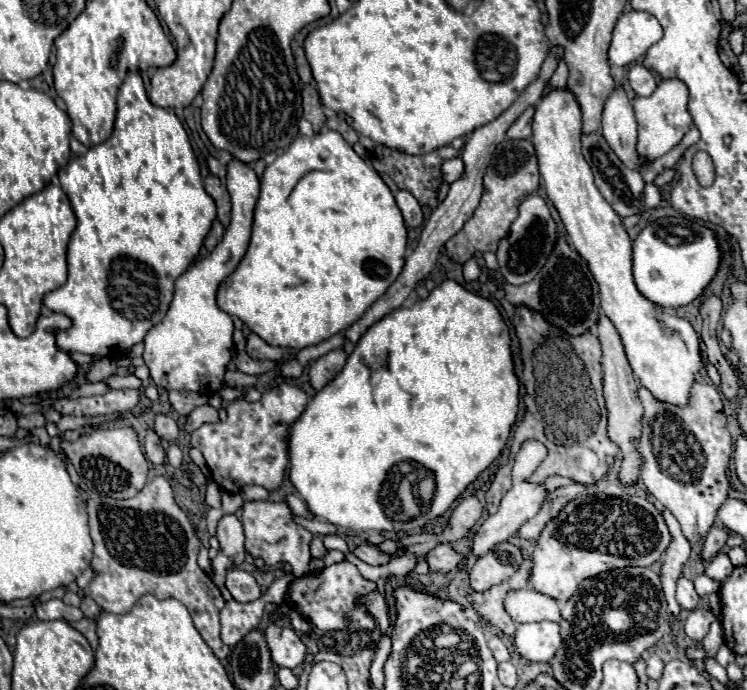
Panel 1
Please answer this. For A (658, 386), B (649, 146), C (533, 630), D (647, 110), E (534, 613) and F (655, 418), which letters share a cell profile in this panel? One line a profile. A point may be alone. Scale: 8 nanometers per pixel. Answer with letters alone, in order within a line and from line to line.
A
B D
C
E
F

